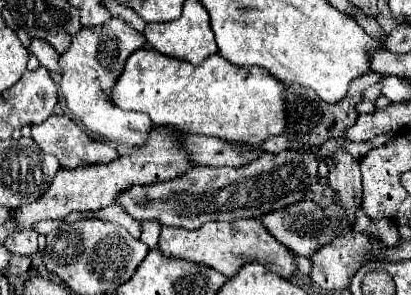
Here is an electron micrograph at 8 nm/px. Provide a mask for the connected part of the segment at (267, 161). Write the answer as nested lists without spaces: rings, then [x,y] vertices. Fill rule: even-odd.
[[[281,151],[277,155],[265,153],[259,155],[253,163],[239,169],[233,167],[197,167],[189,169],[183,177],[155,183],[149,187],[133,187],[117,199],[123,209],[137,221],[159,221],[161,225],[173,225],[183,229],[197,229],[207,221],[233,221],[233,219],[251,219],[281,207],[287,207],[295,201],[301,201],[305,187],[317,183],[317,159],[313,153]],[[149,195],[149,207],[137,207],[133,199]]]

